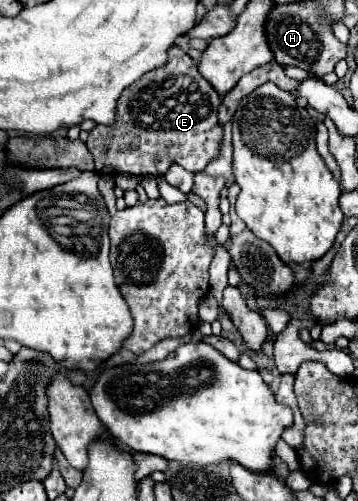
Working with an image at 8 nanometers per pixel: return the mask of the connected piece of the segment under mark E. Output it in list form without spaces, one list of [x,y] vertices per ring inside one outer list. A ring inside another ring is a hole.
[[[178,46],[170,48],[168,62],[152,72],[146,72],[118,100],[116,122],[112,126],[96,126],[88,136],[88,150],[94,156],[98,174],[132,174],[132,176],[162,176],[170,164],[180,164],[190,172],[204,170],[220,154],[222,124],[218,122],[218,106],[222,98],[198,72],[198,62]]]

